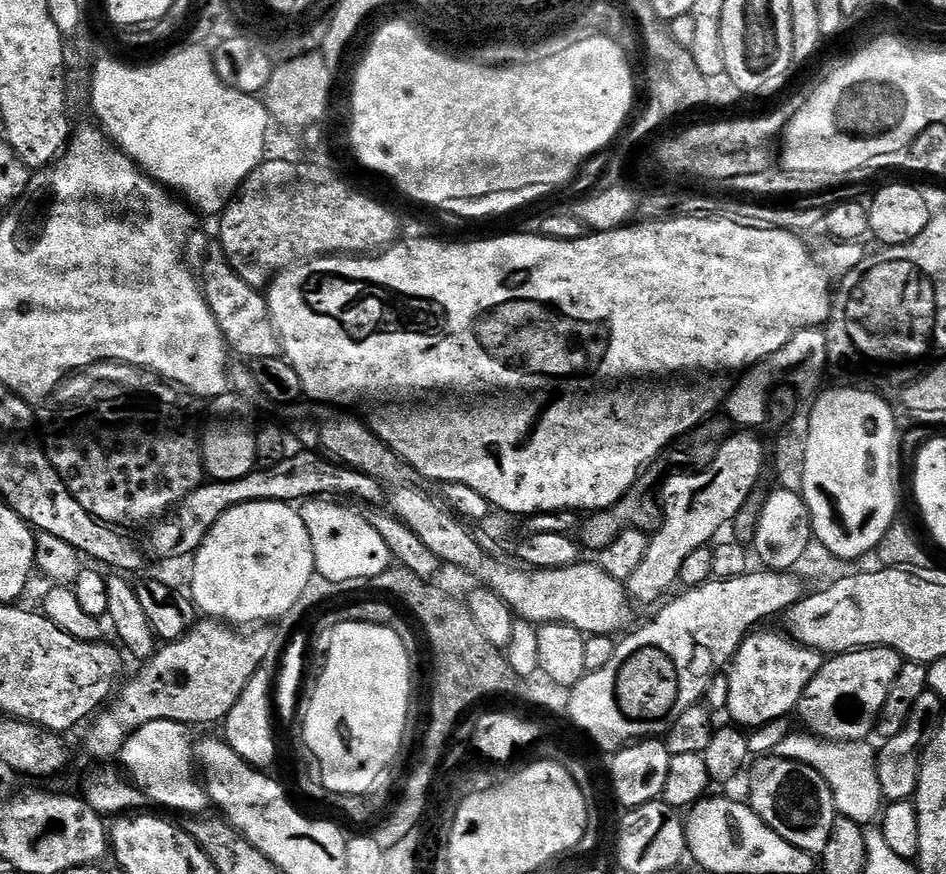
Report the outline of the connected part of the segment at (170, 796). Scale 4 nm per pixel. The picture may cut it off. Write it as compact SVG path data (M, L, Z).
M174 720L146 723L124 743L120 760L128 766L127 771L136 787L145 794L152 792L156 803L170 810L186 812L188 816L198 816L205 813L202 811L209 808L210 801L207 789L198 777L193 743L185 732L185 725Z

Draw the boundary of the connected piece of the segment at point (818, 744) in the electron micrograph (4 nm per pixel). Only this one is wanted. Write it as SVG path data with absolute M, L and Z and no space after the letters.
M806 732L801 733L790 734L776 747L775 755L781 760L804 764L820 775L827 782L837 813L843 819L853 821L863 828L875 825L883 813L884 799L876 772L877 759L874 752L868 748L869 745L864 742L825 744L819 737Z

